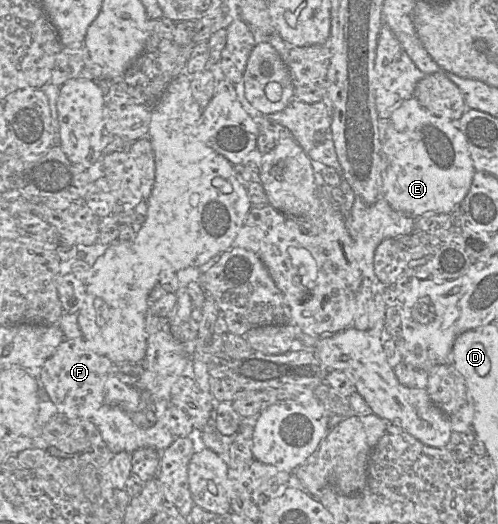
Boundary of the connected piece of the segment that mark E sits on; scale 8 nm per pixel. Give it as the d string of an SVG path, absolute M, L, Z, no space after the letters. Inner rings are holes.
M413 96L402 102L389 121L379 124L383 198L397 212L418 218L427 214L450 214L466 196L475 172L466 140L459 129L427 111Z

